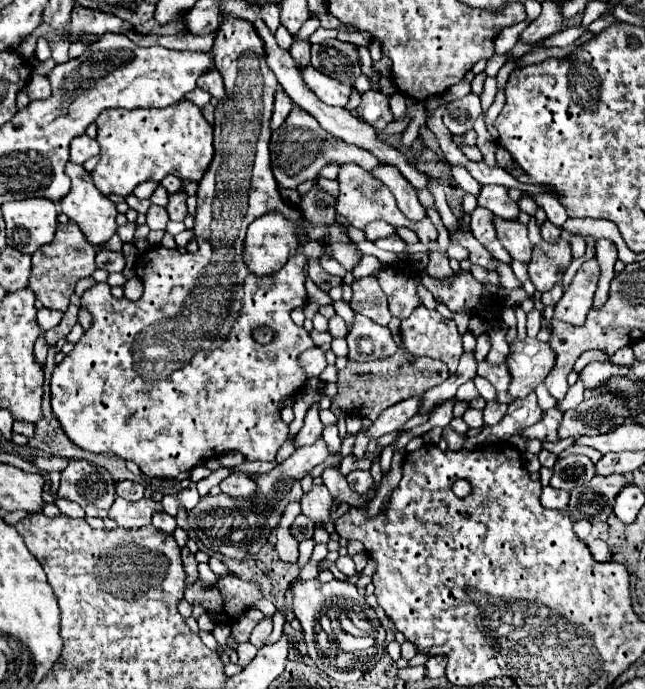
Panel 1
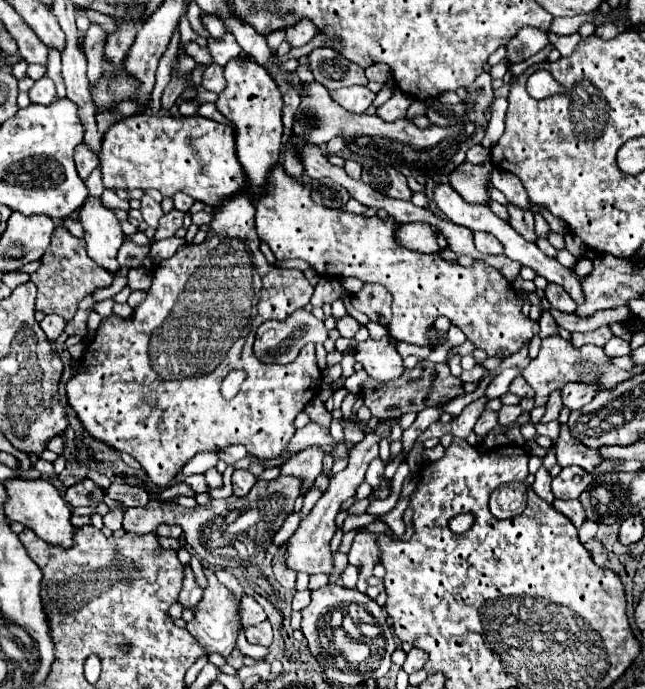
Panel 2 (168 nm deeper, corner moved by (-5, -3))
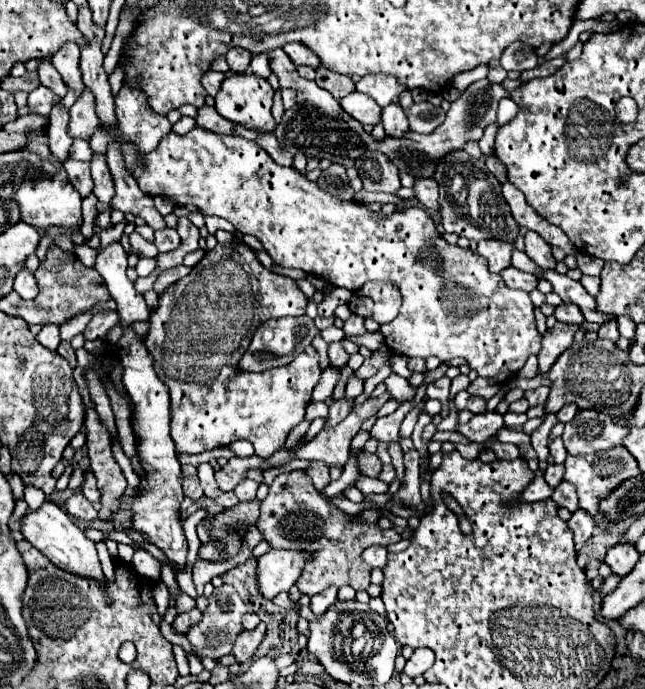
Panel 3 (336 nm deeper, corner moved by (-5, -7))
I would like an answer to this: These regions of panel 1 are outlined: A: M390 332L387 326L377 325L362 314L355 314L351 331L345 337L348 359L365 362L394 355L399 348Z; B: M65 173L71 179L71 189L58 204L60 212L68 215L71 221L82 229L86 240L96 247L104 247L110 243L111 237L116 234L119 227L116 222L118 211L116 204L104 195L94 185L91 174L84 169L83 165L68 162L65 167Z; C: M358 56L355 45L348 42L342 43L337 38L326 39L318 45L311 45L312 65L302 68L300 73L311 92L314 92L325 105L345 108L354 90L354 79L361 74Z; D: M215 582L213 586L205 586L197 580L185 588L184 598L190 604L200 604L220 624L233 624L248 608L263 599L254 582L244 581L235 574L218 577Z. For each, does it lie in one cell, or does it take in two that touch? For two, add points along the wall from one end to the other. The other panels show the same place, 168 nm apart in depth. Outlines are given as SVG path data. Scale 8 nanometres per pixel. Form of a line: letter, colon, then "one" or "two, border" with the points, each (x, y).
A: one
B: one
C: two, border (311, 65), (327, 76), (352, 84)
D: one

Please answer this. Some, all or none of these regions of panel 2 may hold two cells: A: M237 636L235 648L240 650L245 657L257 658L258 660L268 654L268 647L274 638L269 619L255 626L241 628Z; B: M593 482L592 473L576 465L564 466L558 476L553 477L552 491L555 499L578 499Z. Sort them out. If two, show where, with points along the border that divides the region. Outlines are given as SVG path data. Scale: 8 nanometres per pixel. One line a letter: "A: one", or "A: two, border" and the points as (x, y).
A: two, border (244, 628), (243, 634), (250, 643), (268, 646)
B: one

